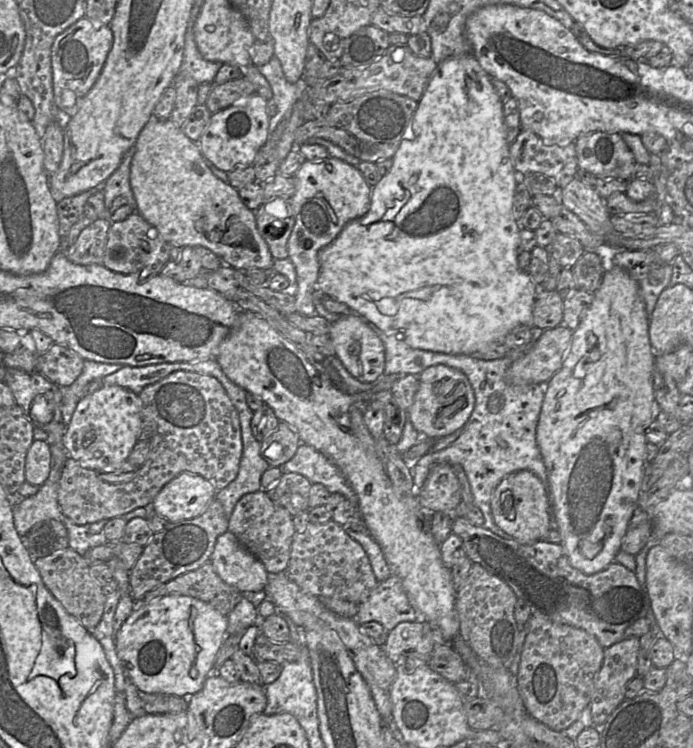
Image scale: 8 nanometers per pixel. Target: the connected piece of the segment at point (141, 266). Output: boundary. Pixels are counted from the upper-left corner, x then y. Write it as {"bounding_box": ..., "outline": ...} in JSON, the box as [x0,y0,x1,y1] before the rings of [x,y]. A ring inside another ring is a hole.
{"bounding_box":[103,212,170,280],"outline":[[[138,212],[126,219],[112,223],[103,257],[103,265],[120,274],[138,275],[140,280],[159,275],[165,264],[170,261],[170,244],[166,243],[157,229],[149,224]]]}

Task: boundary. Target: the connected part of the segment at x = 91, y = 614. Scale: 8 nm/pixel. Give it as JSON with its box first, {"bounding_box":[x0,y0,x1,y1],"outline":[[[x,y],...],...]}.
{"bounding_box":[33,547,105,629],"outline":[[[70,547],[33,558],[33,564],[49,592],[64,609],[76,618],[86,629],[94,629],[100,622],[105,606],[105,595],[96,579],[91,575],[90,563],[84,556]]]}

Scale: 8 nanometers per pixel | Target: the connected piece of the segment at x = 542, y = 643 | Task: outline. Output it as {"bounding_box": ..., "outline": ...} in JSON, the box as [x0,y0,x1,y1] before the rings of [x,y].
{"bounding_box":[517,616,604,732],"outline":[[[531,616],[517,674],[517,685],[527,713],[552,730],[563,732],[590,704],[604,649],[585,630]]]}

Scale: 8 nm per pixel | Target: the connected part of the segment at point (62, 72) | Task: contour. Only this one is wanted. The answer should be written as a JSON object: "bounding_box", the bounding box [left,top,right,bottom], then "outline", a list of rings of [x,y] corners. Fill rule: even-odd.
{"bounding_box":[51,17,113,118],"outline":[[[83,17],[56,36],[51,48],[53,94],[60,111],[72,118],[80,101],[90,91],[106,61],[113,44],[109,25],[98,25]]]}

